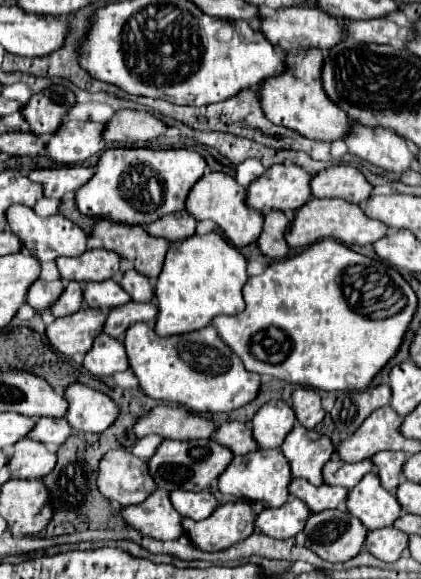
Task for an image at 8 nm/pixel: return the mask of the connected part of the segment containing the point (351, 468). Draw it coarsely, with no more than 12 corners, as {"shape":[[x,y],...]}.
{"shape":[[333,456],[323,470],[331,486],[355,488],[373,462],[349,464]]}

